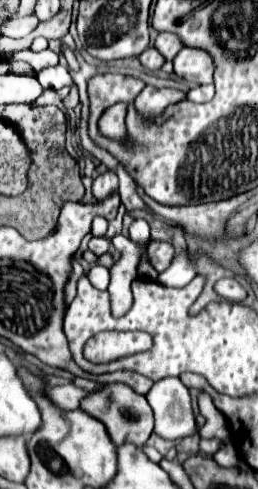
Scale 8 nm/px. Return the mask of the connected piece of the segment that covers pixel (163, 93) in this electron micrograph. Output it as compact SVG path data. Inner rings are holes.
M146 85L142 89L142 93L134 99L134 105L144 113L160 113L164 107L178 103L184 97L186 97L186 93L178 91L178 89L156 89L156 87Z

